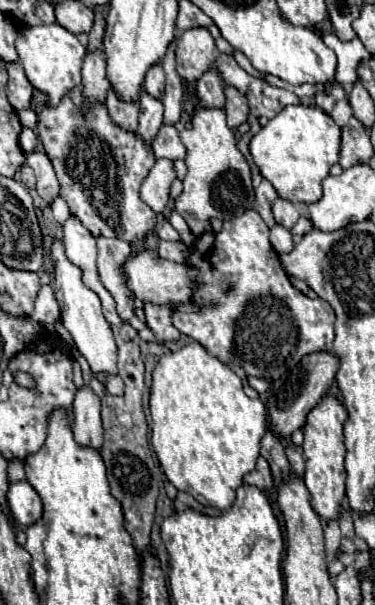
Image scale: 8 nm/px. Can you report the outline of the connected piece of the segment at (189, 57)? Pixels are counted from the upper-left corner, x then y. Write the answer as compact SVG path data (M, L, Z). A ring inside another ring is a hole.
M191 28L179 36L175 54L177 54L179 76L185 82L195 84L213 64L217 48L207 28Z

